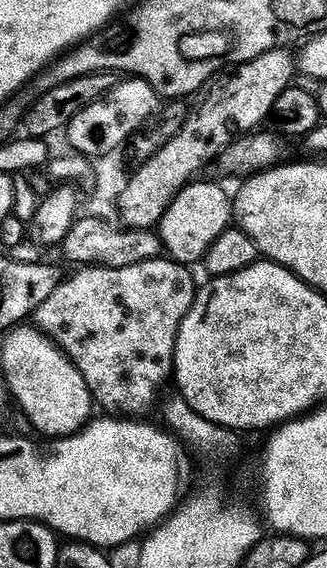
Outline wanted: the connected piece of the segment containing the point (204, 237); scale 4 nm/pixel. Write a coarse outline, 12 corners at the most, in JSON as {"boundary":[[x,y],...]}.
{"boundary":[[192,181],[157,227],[180,264],[202,263],[233,222],[232,195]]}

